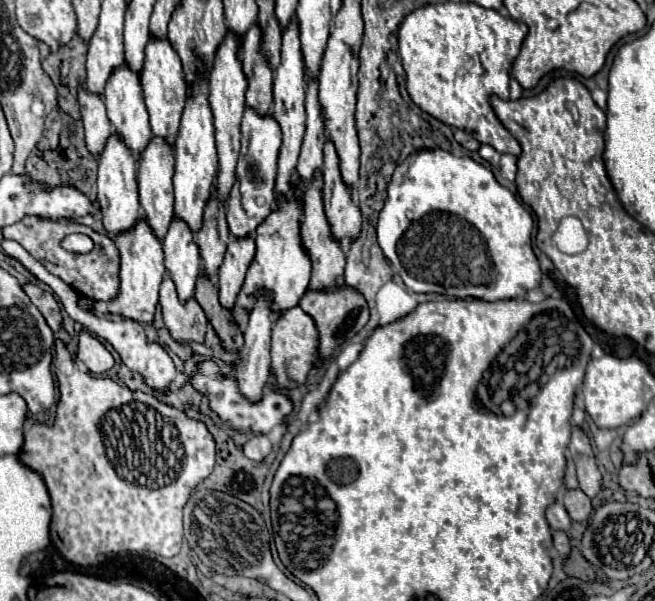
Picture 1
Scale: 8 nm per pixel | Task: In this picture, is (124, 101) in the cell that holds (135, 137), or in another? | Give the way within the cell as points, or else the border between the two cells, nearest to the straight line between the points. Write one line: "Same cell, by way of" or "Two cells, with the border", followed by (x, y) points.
Same cell, by way of (130, 119)

